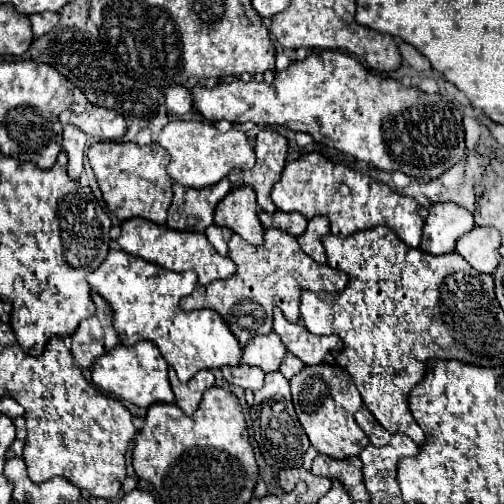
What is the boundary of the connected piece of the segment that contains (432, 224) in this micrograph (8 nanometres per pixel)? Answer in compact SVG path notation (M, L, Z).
M438 202L438 204L432 204L430 206L430 214L426 216L424 220L424 232L422 232L422 242L420 242L420 250L424 252L430 252L430 254L448 254L454 250L456 246L456 240L466 234L468 230L474 228L474 218L472 214L462 208L462 206L456 206L452 202Z

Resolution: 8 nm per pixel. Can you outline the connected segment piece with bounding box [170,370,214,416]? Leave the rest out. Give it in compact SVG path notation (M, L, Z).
M200 370L192 380L190 384L182 384L178 378L176 378L176 372L170 374L170 384L172 384L172 390L174 390L174 396L176 396L176 404L182 408L184 414L192 416L202 400L202 394L206 388L212 388L214 386L214 374L210 370Z

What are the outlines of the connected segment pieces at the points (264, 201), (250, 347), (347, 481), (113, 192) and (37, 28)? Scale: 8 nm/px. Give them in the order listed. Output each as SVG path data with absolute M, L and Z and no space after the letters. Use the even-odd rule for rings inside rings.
M262 130L256 136L256 164L252 172L244 172L242 180L244 184L252 186L256 196L258 196L258 206L264 212L274 212L276 206L270 200L270 190L278 182L284 162L286 162L286 150L288 150L288 140L280 136L274 130Z
M272 330L266 336L254 336L242 350L242 364L258 366L264 372L274 372L280 368L280 362L286 354L286 346L280 336Z
M318 454L312 464L312 474L340 480L354 502L356 500L366 500L366 502L370 500L370 496L364 488L364 482L362 482L362 460L360 458L330 460L330 458Z
M94 142L88 150L88 160L106 206L120 222L140 216L156 224L166 224L166 212L172 202L172 178L166 172L170 156L158 142L148 146L132 142Z
M38 12L38 14L30 14L30 22L32 22L34 36L38 38L38 36L48 34L60 22L60 14L58 12Z

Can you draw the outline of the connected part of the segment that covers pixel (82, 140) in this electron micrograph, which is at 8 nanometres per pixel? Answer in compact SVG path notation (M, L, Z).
M72 124L64 126L64 142L62 142L62 146L68 152L68 176L72 180L78 180L82 170L84 170L82 158L84 158L86 142L88 142L88 136L80 128L76 128Z

